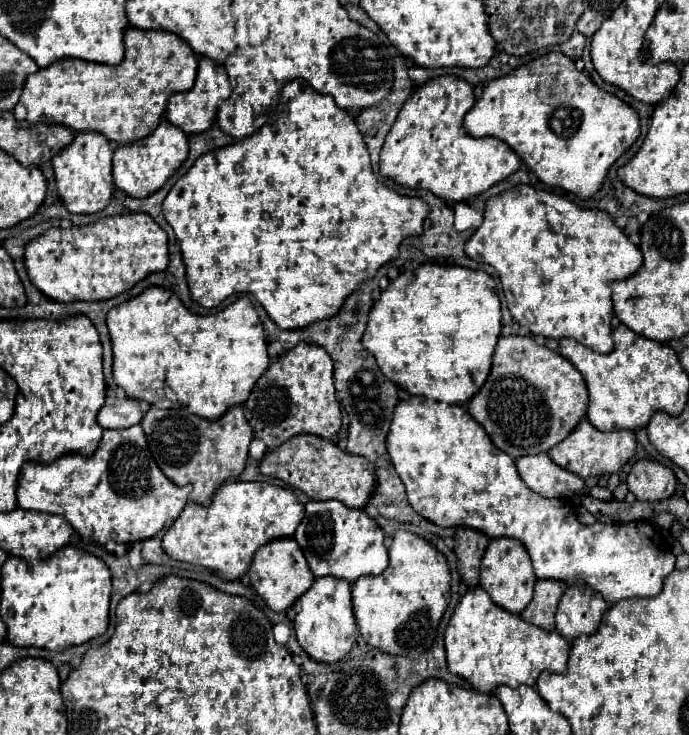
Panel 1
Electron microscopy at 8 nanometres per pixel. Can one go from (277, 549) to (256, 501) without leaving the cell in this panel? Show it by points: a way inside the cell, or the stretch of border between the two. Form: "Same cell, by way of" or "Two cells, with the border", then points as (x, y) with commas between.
Two cells, with the border (247, 575), (256, 552), (262, 546), (268, 545), (268, 542), (272, 542), (272, 540), (293, 538)

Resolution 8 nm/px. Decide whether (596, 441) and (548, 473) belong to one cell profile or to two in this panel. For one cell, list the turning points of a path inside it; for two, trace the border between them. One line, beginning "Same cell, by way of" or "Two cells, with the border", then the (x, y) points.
Two cells, with the border (548, 453), (553, 463), (585, 479)

